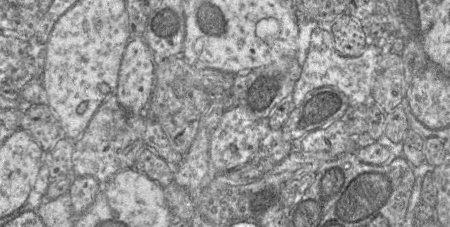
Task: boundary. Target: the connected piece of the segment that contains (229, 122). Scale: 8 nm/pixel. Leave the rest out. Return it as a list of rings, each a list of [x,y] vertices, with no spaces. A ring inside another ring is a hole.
[[[239,105],[224,111],[209,142],[210,161],[218,174],[239,168],[254,156],[260,147],[257,121]]]

